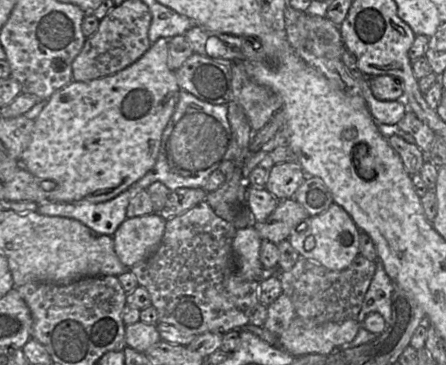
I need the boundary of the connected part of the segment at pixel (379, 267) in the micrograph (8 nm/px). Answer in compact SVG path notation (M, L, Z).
M380 259L375 260L375 262L376 271L356 319L359 324L362 323L363 328L363 322L366 316L371 312L381 314L386 326L391 322L391 295L395 284L386 273L383 262Z

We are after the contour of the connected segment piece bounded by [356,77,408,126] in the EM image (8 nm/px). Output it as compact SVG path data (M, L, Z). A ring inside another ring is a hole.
M371 77L356 80L360 83L362 96L372 117L380 126L396 125L408 110L406 104L403 100L381 101L375 98L370 89L369 78Z

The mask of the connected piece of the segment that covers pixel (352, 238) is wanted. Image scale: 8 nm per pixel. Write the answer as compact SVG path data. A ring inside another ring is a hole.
M332 203L329 208L315 216L305 220L306 230L298 232L292 230L287 238L292 247L304 258L312 260L325 268L333 271L346 269L359 255L360 230L349 216L349 214L338 204ZM309 237L315 239L315 246L311 250L305 250L304 242Z

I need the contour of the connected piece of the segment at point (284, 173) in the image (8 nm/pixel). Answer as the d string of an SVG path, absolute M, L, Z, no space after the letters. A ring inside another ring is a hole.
M295 162L278 163L269 168L265 188L278 200L290 199L305 180L305 172Z

